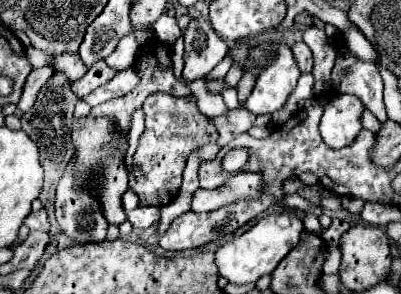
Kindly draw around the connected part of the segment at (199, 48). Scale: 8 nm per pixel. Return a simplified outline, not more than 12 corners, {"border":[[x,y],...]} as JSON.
{"border":[[191,19],[183,31],[185,69],[205,77],[225,55],[227,43],[211,23]]}

